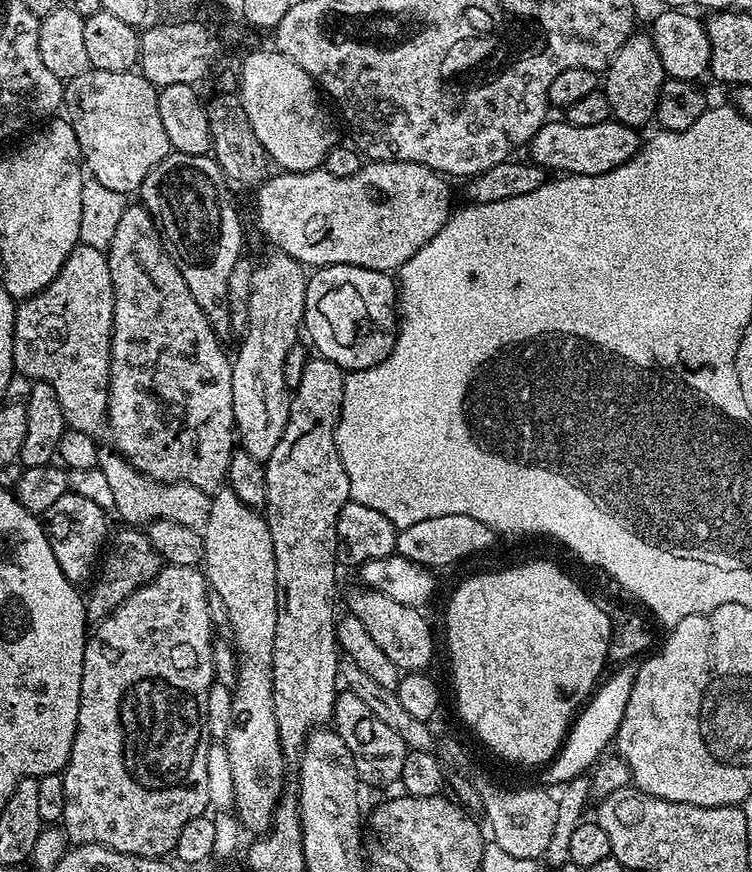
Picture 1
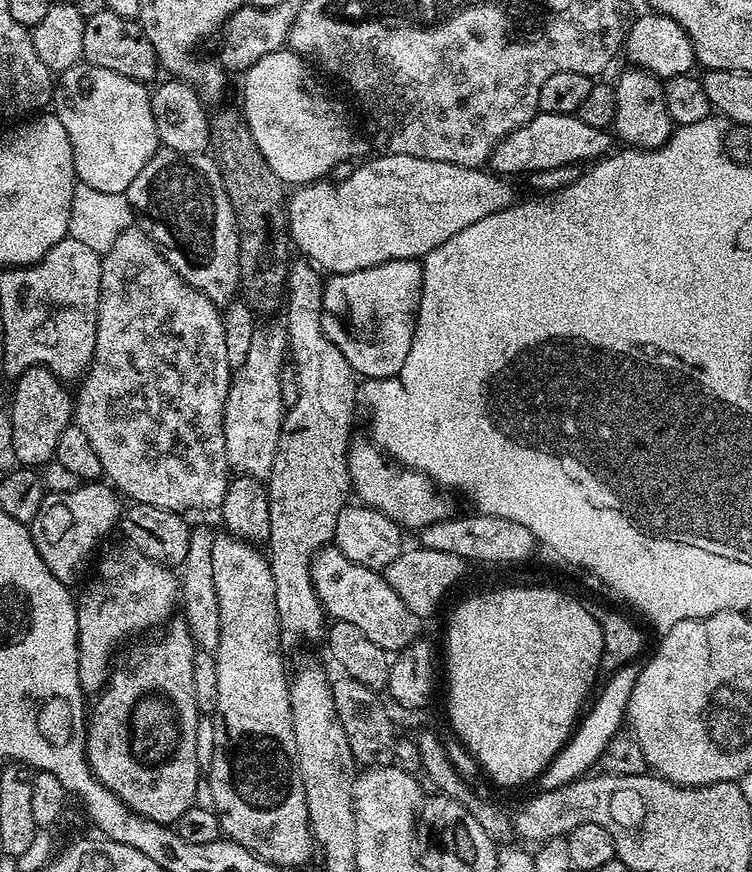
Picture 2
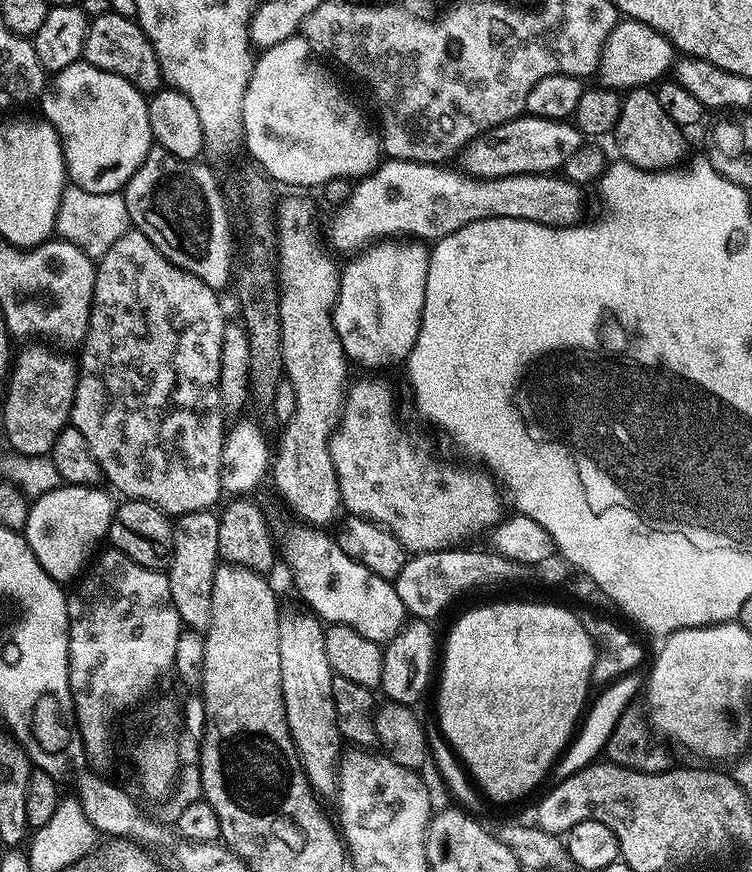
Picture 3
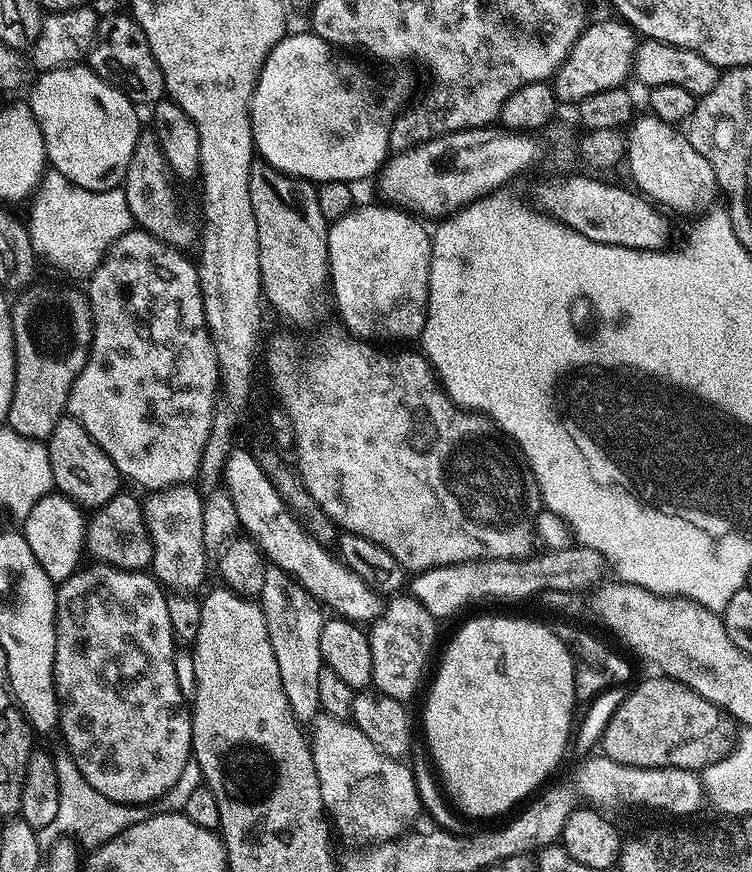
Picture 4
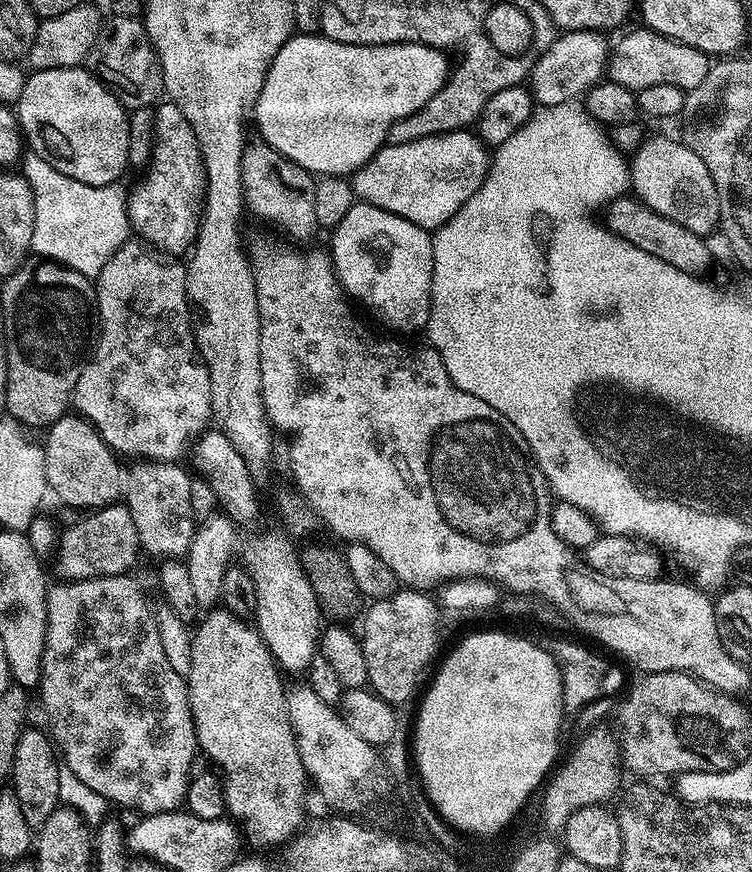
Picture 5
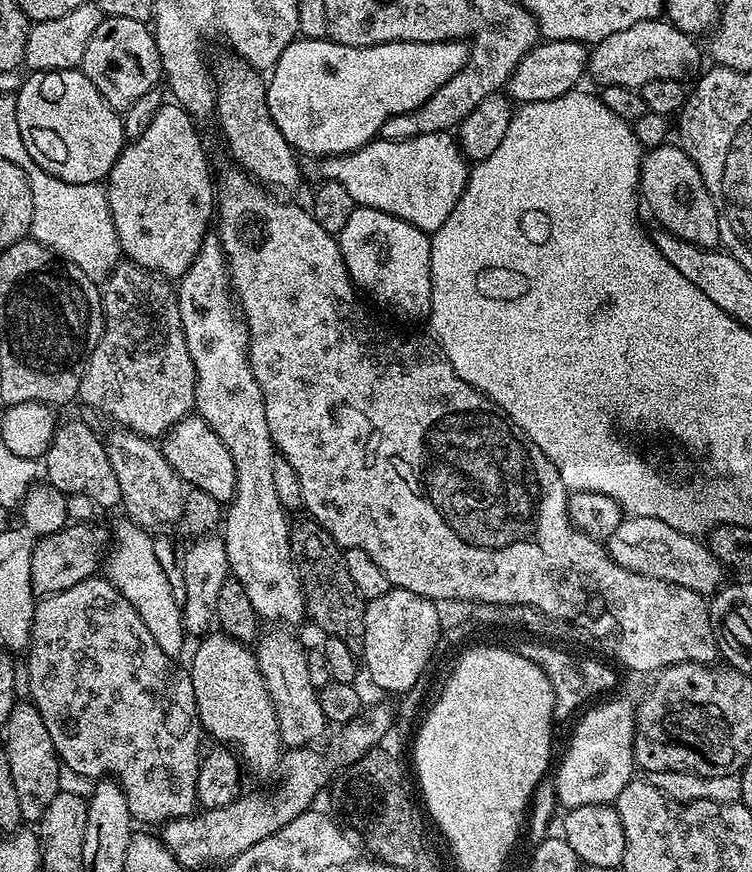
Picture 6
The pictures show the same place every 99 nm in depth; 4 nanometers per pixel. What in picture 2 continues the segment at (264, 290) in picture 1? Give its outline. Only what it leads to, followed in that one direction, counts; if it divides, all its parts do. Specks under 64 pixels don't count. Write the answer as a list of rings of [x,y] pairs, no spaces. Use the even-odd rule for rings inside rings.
[[[283,323],[268,324],[257,327],[246,362],[232,373],[232,384],[228,387],[226,410],[224,411],[223,433],[226,439],[226,458],[231,471],[239,475],[252,475],[256,479],[266,480],[272,472],[274,454],[277,453],[286,405],[282,402],[280,389],[280,371],[286,366],[288,351],[288,334]]]

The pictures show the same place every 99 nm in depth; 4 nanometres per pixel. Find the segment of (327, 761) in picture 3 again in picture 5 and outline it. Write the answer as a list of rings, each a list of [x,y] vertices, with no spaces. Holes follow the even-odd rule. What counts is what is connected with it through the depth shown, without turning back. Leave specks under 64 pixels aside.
[[[268,540],[249,554],[246,567],[254,578],[255,628],[285,673],[303,673],[318,654],[322,605],[308,580],[305,565],[300,563],[297,549],[282,540]]]

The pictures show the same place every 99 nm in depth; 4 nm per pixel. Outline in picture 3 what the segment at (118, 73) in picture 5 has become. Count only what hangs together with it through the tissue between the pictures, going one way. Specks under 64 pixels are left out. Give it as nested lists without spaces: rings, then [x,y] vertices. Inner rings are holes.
[[[114,11],[91,17],[84,43],[83,59],[98,70],[106,70],[110,74],[118,74],[118,78],[126,78],[126,82],[130,82],[145,94],[158,92],[162,87],[154,46],[133,17],[123,16]]]

